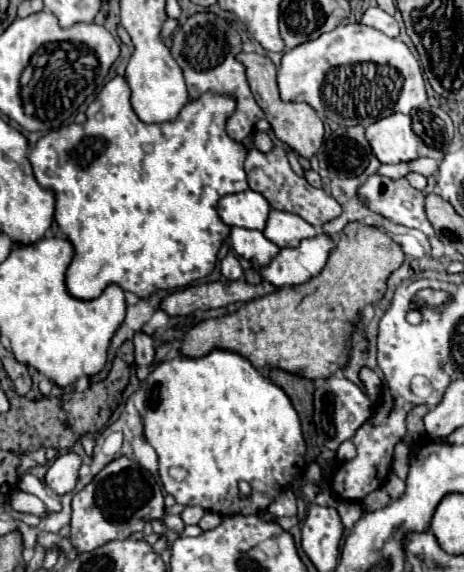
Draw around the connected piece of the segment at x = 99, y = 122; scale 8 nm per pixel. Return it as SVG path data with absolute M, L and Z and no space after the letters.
M114 76L100 90L96 100L88 106L84 124L62 126L58 130L48 132L46 136L42 136L38 140L34 150L30 150L28 158L30 158L30 164L34 168L34 176L36 176L38 184L42 188L52 188L52 192L56 192L56 222L58 222L60 230L66 234L66 238L74 244L74 258L72 258L72 262L68 266L68 272L66 272L66 286L68 286L68 292L74 298L92 300L92 298L100 296L102 290L108 284L118 284L122 290L130 290L130 292L134 292L136 296L142 298L142 296L148 296L152 292L156 292L156 290L188 286L192 280L204 278L214 270L218 250L220 250L222 242L230 236L230 228L220 220L220 216L216 212L216 204L226 194L248 190L246 172L244 172L244 160L246 160L248 150L244 148L242 142L232 140L228 136L228 132L226 132L226 122L230 120L234 110L236 110L236 98L232 94L216 94L216 92L208 90L200 98L190 100L174 120L160 122L160 124L146 124L136 116L136 112L134 112L134 108L130 104L130 88L128 88L126 78L124 76Z

